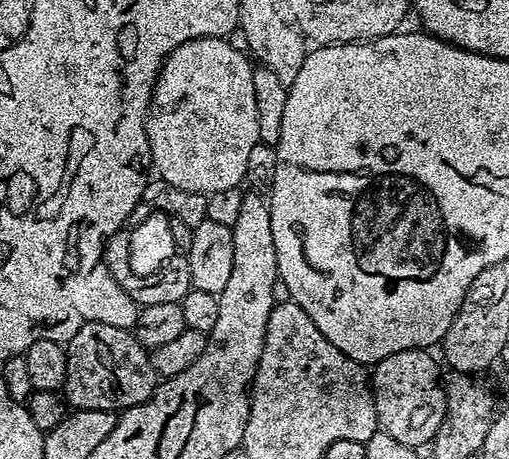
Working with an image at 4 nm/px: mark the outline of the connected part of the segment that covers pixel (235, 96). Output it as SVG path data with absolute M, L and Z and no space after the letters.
M224 37L191 39L171 55L167 55L161 74L153 85L145 130L149 140L149 160L156 176L183 187L183 191L199 191L206 195L215 191L236 189L246 180L247 158L251 147L259 142L259 115L255 115L254 62L235 51Z

